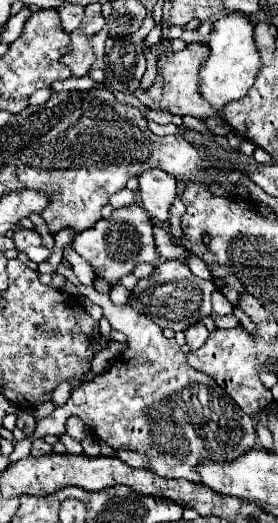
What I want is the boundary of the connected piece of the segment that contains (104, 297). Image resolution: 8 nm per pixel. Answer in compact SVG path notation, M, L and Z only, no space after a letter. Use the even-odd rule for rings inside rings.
M80 285L80 291L104 309L104 317L110 321L112 329L126 335L128 347L108 371L72 389L68 403L38 421L34 437L48 433L62 435L66 419L76 415L110 447L146 453L150 471L156 475L188 479L192 483L200 483L196 463L202 459L232 461L256 445L256 423L252 417L244 415L244 411L216 387L212 377L188 367L186 355L176 339L166 339L162 329L130 303L118 307L108 293L100 293L94 287Z

